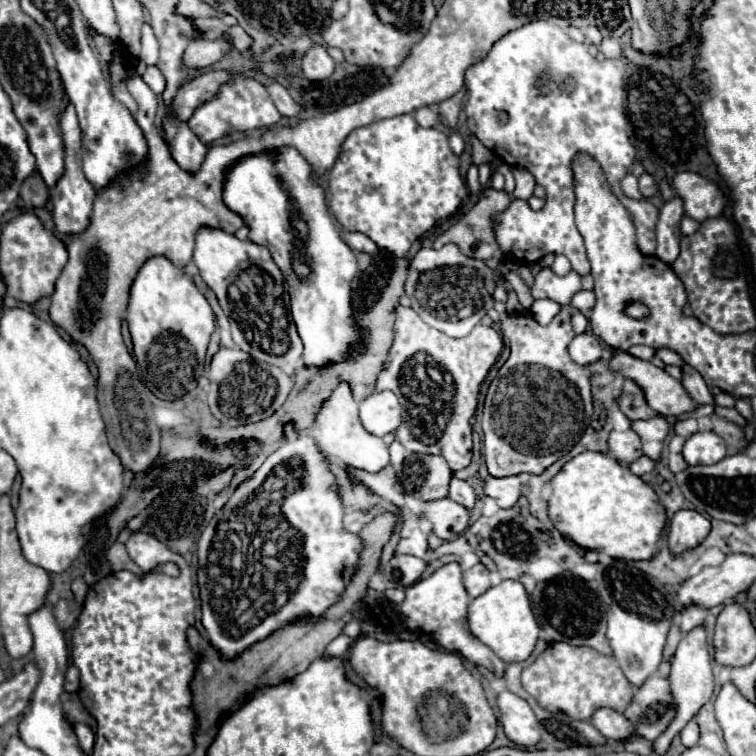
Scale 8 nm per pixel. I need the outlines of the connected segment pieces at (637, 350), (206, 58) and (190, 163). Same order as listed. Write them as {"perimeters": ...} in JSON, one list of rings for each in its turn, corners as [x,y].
{"perimeters":[[[[633,345],[633,347],[627,349],[627,353],[633,355],[633,357],[637,357],[637,359],[641,359],[641,361],[649,361],[655,355],[655,351],[649,349],[649,347],[645,347],[645,345]]],[[[221,37],[217,41],[191,41],[185,51],[185,65],[195,67],[195,69],[211,67],[227,51],[231,51],[231,45],[225,37]]],[[[181,123],[171,145],[171,157],[177,161],[177,165],[187,173],[195,173],[201,167],[205,153],[207,145],[201,143],[185,123]]]]}

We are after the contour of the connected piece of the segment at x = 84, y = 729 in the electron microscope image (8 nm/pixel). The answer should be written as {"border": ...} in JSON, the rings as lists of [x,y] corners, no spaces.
{"border":[[[75,723],[73,729],[75,729],[75,735],[79,739],[79,747],[89,755],[91,749],[93,749],[93,741],[95,741],[95,735],[93,735],[91,727],[85,725],[85,723]]]}

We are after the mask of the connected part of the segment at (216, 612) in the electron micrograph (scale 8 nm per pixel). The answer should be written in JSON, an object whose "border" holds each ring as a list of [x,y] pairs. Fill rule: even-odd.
{"border":[[[291,421],[283,427],[283,437],[285,437],[285,443],[265,459],[265,463],[253,473],[253,477],[243,481],[231,493],[229,501],[213,515],[213,519],[209,521],[209,525],[205,527],[205,531],[201,533],[201,537],[197,541],[197,547],[199,547],[197,549],[197,557],[199,557],[197,583],[199,583],[199,595],[201,595],[201,623],[207,631],[207,639],[211,643],[211,647],[221,655],[223,661],[235,659],[237,655],[247,651],[251,645],[267,639],[271,633],[275,633],[277,629],[281,629],[281,627],[285,627],[293,621],[321,617],[343,595],[345,587],[349,585],[349,581],[351,581],[351,577],[357,569],[357,563],[359,563],[359,557],[361,557],[361,551],[363,551],[363,541],[361,541],[359,533],[349,533],[343,527],[345,507],[343,507],[341,495],[337,491],[337,481],[335,481],[335,475],[331,473],[331,469],[327,465],[327,459],[325,459],[323,451],[317,447],[315,439],[309,437],[309,435],[301,435]]]}

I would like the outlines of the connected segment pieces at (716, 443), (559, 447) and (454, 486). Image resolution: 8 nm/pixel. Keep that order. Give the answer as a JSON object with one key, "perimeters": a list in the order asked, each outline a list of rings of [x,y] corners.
{"perimeters":[[[[697,431],[683,445],[683,457],[689,465],[713,465],[725,455],[727,445],[713,431]]],[[[543,267],[533,283],[533,297],[549,297],[561,305],[561,311],[553,317],[549,325],[539,325],[537,321],[529,319],[527,315],[507,315],[501,321],[501,333],[507,337],[511,355],[489,385],[485,405],[483,405],[483,443],[485,443],[485,463],[491,477],[509,477],[519,473],[541,475],[549,465],[569,453],[581,433],[589,427],[593,415],[593,399],[591,399],[591,383],[589,371],[583,365],[577,365],[569,353],[567,345],[575,337],[571,327],[571,297],[581,291],[581,277],[575,271],[559,277],[551,271],[551,267]]],[[[457,477],[451,479],[449,497],[453,497],[453,501],[457,501],[457,503],[461,503],[461,505],[465,505],[465,507],[473,507],[473,505],[475,505],[473,487],[471,487],[467,481],[457,479]]]]}

